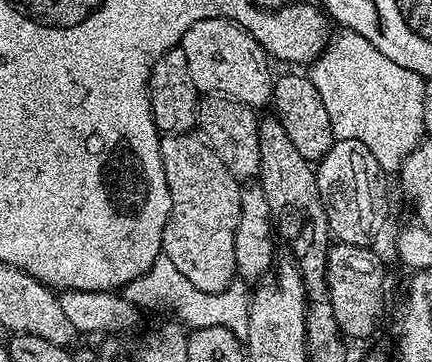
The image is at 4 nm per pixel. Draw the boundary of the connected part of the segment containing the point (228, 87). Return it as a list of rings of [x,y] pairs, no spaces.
[[[230,19],[197,21],[197,25],[183,34],[181,46],[189,60],[193,85],[200,93],[218,93],[256,109],[262,108],[262,103],[272,102],[273,74],[267,68],[269,56],[244,27],[238,27]]]

